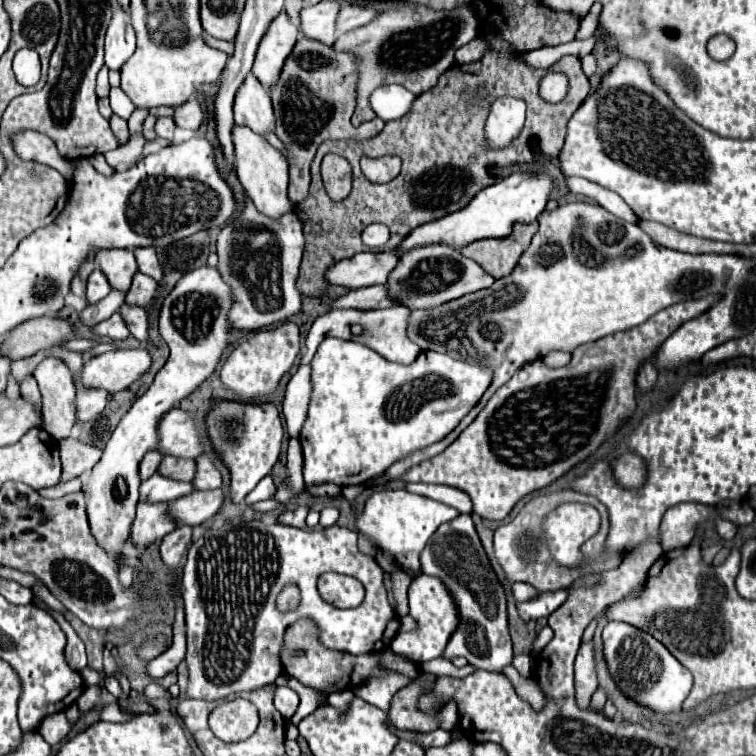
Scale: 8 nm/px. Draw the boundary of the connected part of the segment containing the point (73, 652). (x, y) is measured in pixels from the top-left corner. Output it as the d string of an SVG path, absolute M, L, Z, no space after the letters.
M50 611L54 615L54 619L60 623L62 631L66 633L66 649L64 649L64 655L66 655L66 661L68 665L74 669L74 671L80 671L86 667L86 651L84 651L84 643L80 641L80 637L76 635L76 631L72 629L72 625L62 617L62 613L58 611Z

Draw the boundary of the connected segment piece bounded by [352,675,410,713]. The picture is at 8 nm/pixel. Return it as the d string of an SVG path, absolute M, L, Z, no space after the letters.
M384 675L384 677L374 677L374 679L368 679L366 683L354 687L354 695L356 697L362 697L364 701L376 705L378 709L382 709L384 713L390 711L390 703L392 703L392 697L410 683L408 677L404 675Z

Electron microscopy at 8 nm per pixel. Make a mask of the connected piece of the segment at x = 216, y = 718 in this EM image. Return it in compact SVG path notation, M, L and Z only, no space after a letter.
M242 697L224 701L210 713L210 729L224 743L238 743L248 739L258 727L256 707Z

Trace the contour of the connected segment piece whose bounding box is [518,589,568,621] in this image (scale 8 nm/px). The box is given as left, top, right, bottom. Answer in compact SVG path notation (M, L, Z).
M558 589L554 593L542 593L538 599L528 603L518 603L518 613L524 621L550 617L568 599L568 589Z

